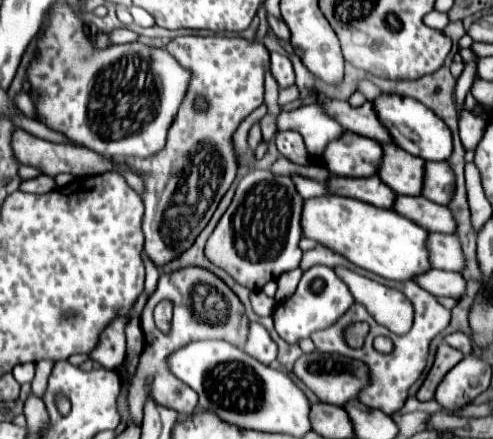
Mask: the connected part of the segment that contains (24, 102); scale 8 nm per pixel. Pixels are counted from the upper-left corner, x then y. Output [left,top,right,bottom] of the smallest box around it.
[16,93,38,121]

